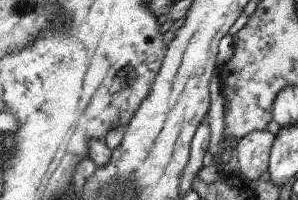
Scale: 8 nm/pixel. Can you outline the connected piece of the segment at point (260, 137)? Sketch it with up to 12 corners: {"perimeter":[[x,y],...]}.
{"perimeter":[[252,131],[234,146],[242,178],[260,178],[269,167],[275,135]]}

